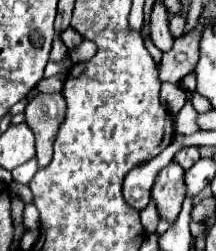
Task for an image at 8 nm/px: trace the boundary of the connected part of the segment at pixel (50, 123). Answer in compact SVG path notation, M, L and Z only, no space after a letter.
M62 93L36 95L26 105L26 123L36 135L36 157L38 167L46 167L52 159L52 145L56 131L64 119L66 99Z

